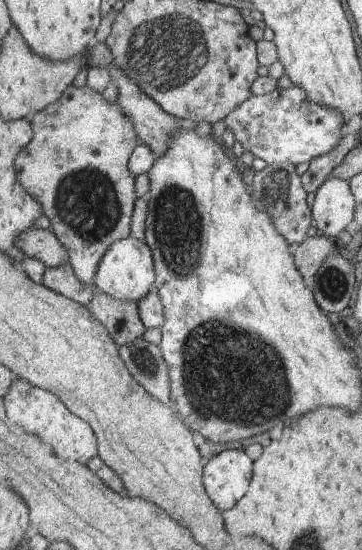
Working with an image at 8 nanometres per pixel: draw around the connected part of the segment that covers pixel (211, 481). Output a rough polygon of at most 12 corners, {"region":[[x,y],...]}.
{"region":[[243,449],[205,462],[204,486],[221,511],[249,491],[254,460]]}

